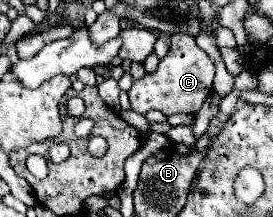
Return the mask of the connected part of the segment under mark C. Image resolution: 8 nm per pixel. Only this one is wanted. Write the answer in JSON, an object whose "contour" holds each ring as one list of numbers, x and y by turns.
{"contour":[[176,33,172,35,172,45,168,55,160,61,156,73,144,75,142,79,134,81,132,89,128,91,132,111,146,115,152,109,162,111,164,115,176,113,196,113,206,97,212,93,212,81,215,76,215,64,198,45,192,35]]}

